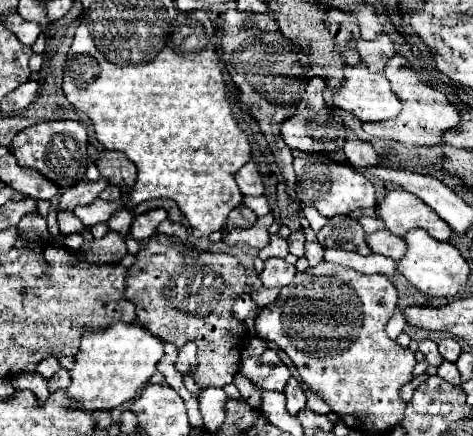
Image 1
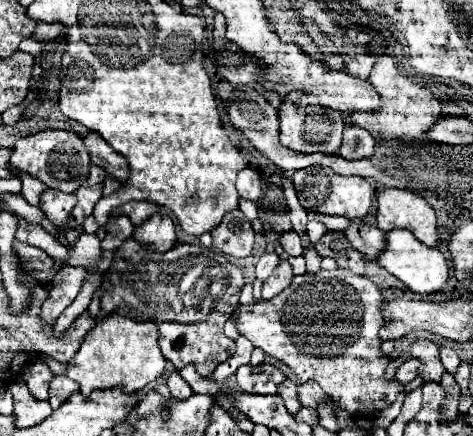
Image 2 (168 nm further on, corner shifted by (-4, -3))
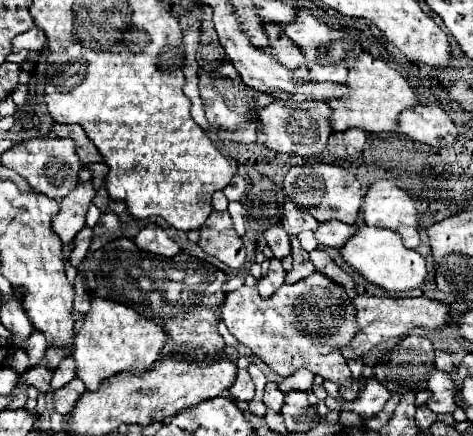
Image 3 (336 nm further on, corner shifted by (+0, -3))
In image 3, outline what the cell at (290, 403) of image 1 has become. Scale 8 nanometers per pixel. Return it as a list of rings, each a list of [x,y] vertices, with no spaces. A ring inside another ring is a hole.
[[[266,383],[264,389],[264,405],[272,411],[280,411],[284,407],[284,393],[280,391],[278,383]]]

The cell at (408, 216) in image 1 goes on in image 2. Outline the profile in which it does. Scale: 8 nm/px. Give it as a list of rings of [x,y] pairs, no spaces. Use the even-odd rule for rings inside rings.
[[[382,189],[376,199],[376,227],[392,231],[396,227],[408,229],[420,243],[428,247],[438,245],[436,213],[424,197],[408,189]]]

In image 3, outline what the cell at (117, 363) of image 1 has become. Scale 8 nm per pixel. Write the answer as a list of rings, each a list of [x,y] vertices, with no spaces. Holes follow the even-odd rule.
[[[92,299],[92,309],[86,313],[84,327],[74,337],[72,357],[76,361],[76,377],[84,381],[88,391],[94,391],[100,381],[122,371],[142,375],[158,361],[160,349],[166,341],[168,335],[164,329],[136,313],[132,307],[108,299]]]

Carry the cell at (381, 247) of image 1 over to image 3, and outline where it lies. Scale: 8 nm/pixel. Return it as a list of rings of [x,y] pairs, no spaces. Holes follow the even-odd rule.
[[[326,221],[318,227],[318,231],[314,235],[316,235],[318,243],[340,249],[342,243],[348,243],[348,239],[352,239],[352,235],[356,235],[356,231],[358,231],[356,225],[348,227],[346,223],[340,223],[340,221]]]

